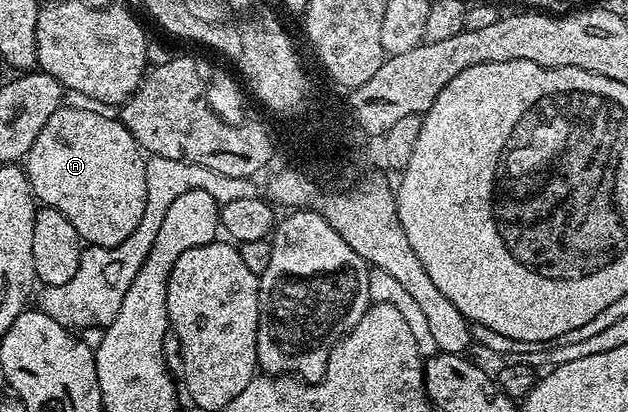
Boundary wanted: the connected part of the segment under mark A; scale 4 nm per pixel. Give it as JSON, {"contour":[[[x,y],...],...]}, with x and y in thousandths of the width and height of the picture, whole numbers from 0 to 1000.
{"contour":[[[96,260],[89,267],[89,277],[83,277],[83,286],[76,286],[76,296],[70,296],[70,316],[64,316],[57,345],[51,345],[51,364],[41,376],[38,405],[54,464],[56,488],[62,498],[86,505],[96,519],[102,519],[102,529],[108,529],[108,539],[115,539],[115,549],[121,549],[121,568],[131,575],[139,595],[151,602],[191,597],[191,587],[197,587],[197,578],[204,578],[204,568],[210,568],[210,558],[217,558],[217,549],[229,519],[229,500],[232,498],[232,388],[226,362],[217,345],[217,335],[210,335],[210,325],[197,308],[193,289],[182,284],[180,291],[178,284],[167,282],[162,272],[148,272],[143,262]]]}

